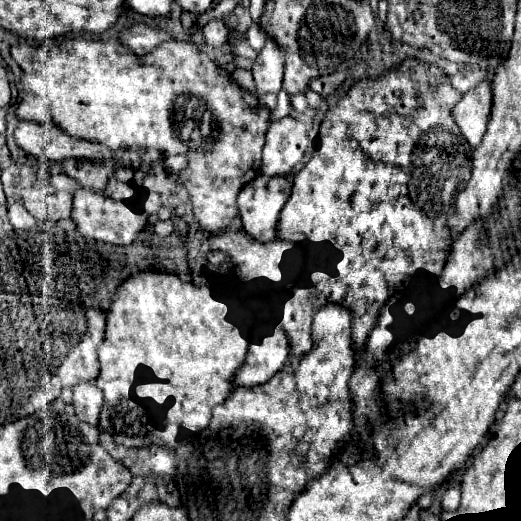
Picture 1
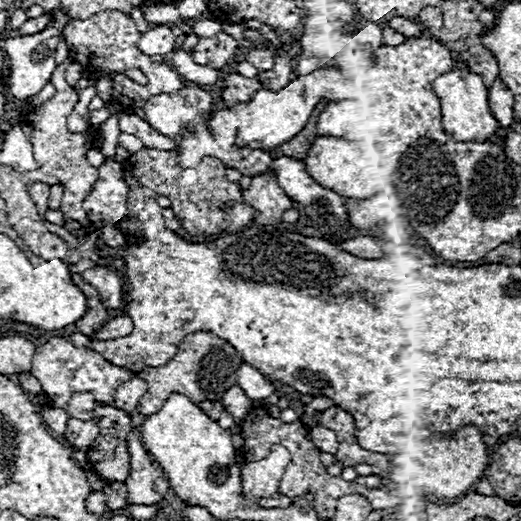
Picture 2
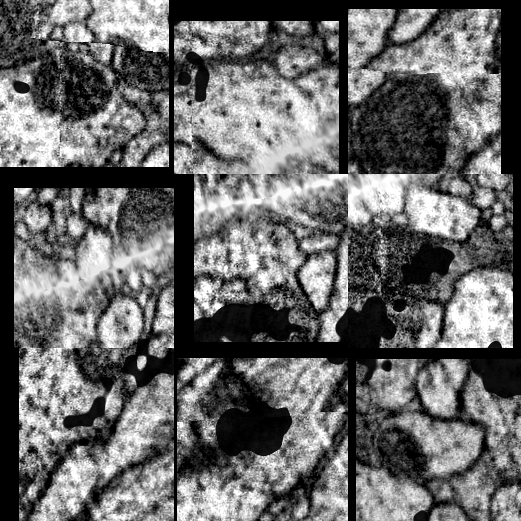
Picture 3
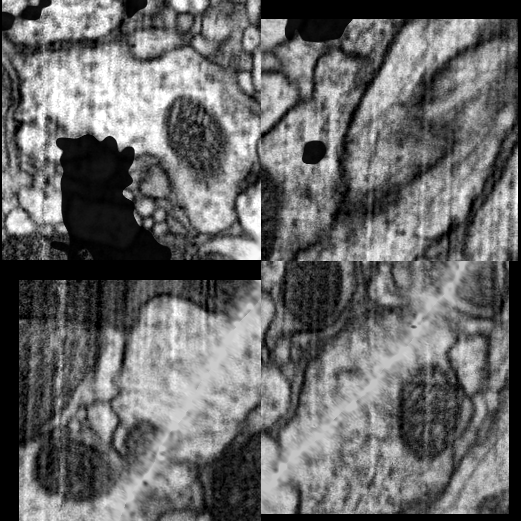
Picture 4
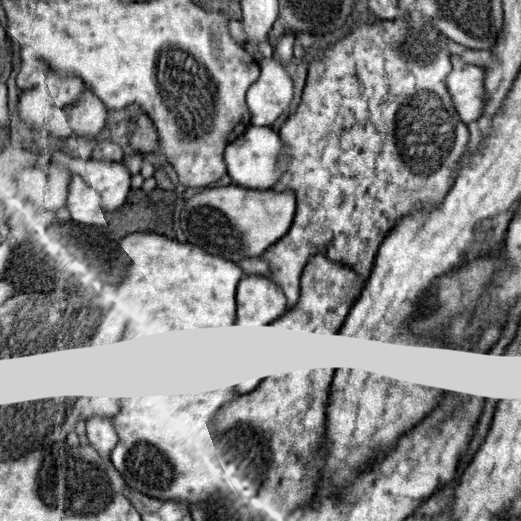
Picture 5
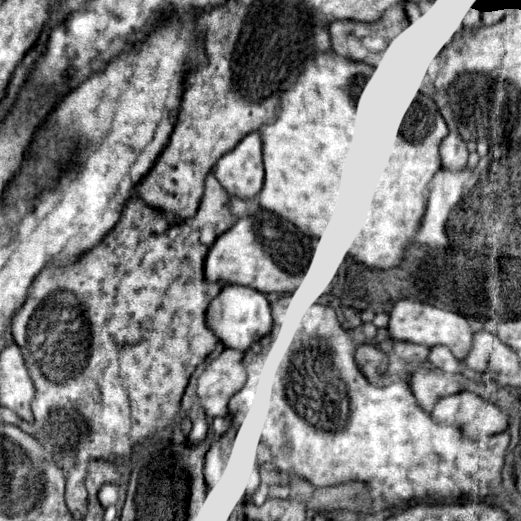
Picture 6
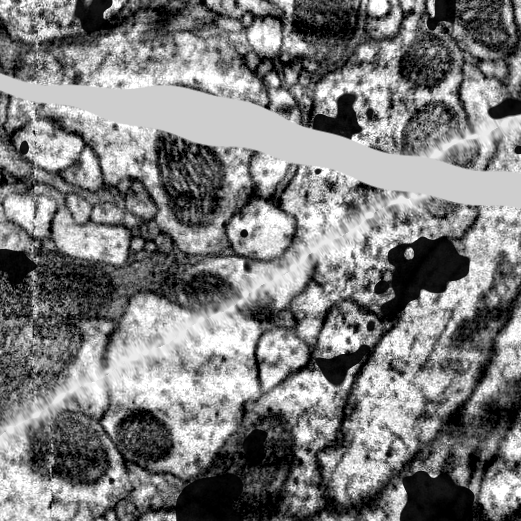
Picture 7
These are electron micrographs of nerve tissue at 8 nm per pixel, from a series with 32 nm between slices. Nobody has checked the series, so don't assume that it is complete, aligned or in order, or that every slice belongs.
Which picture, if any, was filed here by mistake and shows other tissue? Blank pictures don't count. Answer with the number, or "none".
2

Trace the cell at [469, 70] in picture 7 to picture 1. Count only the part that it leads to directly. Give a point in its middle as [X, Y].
[471, 115]

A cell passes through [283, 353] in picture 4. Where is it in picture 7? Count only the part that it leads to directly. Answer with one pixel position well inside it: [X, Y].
[292, 72]

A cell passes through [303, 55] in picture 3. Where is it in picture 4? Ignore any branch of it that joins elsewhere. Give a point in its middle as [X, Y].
[145, 43]

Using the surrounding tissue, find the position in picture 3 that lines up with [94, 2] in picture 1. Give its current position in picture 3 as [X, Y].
[240, 25]

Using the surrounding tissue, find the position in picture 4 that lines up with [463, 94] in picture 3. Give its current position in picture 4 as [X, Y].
[291, 188]

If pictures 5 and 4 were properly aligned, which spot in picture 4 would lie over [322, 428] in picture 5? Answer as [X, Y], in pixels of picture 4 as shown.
[336, 174]

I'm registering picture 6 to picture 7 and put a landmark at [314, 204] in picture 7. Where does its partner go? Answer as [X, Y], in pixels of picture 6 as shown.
[181, 335]

